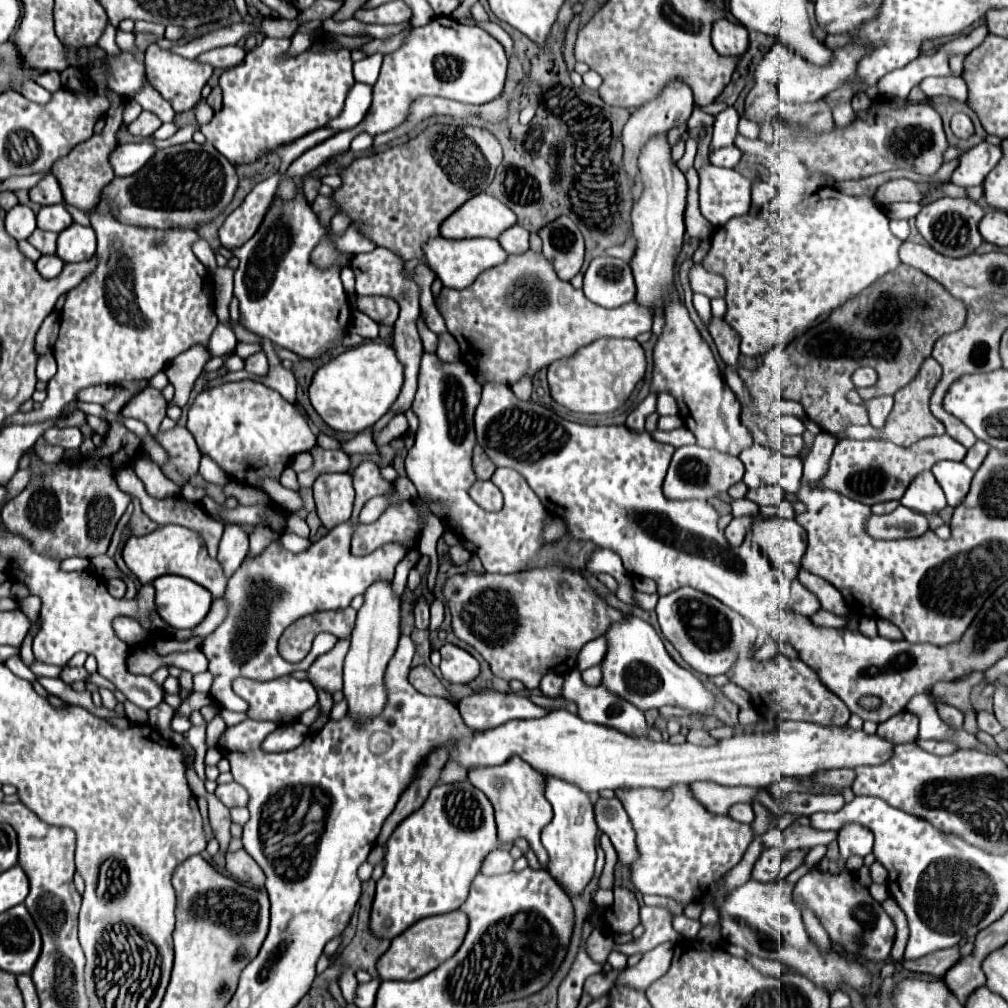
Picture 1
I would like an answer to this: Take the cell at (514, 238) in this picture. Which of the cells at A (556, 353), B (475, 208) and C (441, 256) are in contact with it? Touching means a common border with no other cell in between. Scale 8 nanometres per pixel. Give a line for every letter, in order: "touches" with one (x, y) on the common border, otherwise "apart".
A: touches (518, 254)
B: touches (504, 230)
C: touches (502, 246)

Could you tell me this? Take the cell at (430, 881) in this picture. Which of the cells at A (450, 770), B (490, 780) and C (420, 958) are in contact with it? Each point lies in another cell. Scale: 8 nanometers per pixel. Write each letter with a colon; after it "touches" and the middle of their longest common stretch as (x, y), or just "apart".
A: touches (454, 781)
B: touches (490, 804)
C: touches (423, 918)

